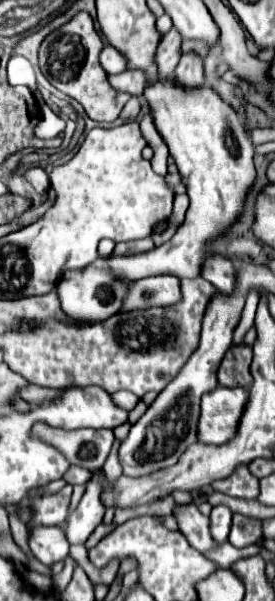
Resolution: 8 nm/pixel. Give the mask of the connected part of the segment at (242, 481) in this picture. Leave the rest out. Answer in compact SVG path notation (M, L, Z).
M239 467L235 475L229 475L227 479L217 479L215 483L211 483L211 487L215 491L221 491L233 497L247 497L247 499L255 499L259 493L259 481L251 475L249 467Z

